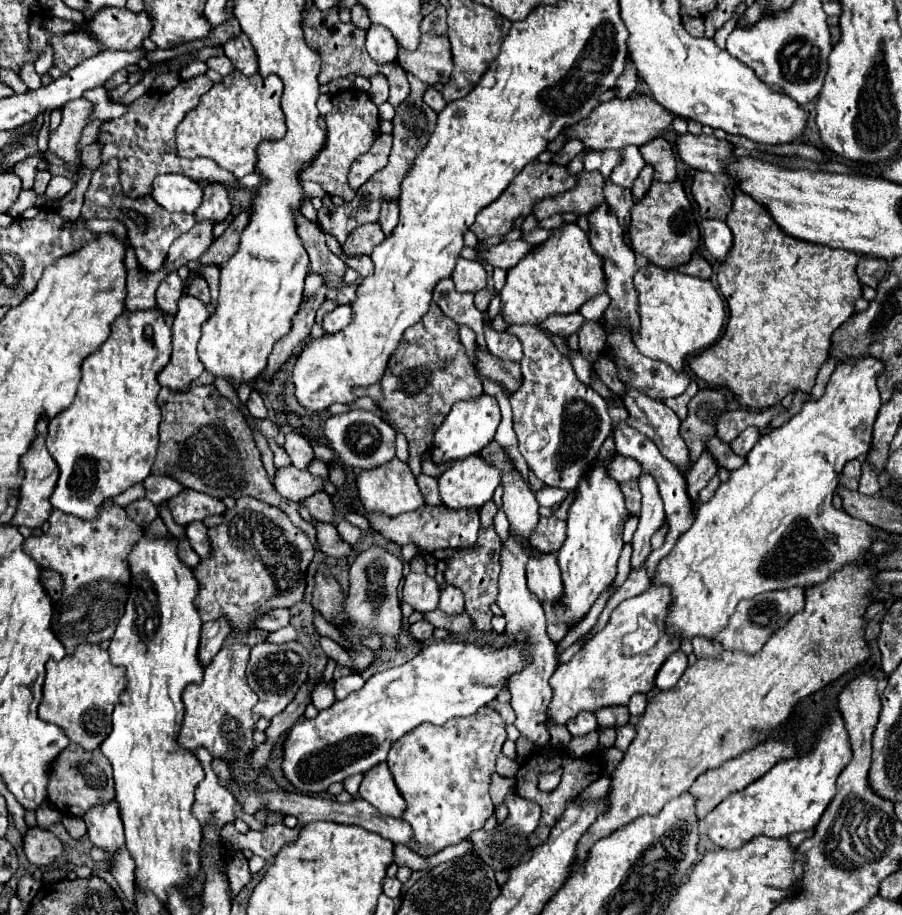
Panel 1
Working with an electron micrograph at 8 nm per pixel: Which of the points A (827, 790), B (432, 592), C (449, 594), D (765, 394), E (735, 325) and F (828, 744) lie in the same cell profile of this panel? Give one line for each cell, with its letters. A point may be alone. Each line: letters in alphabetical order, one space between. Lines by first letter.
A F
B
C
D E

